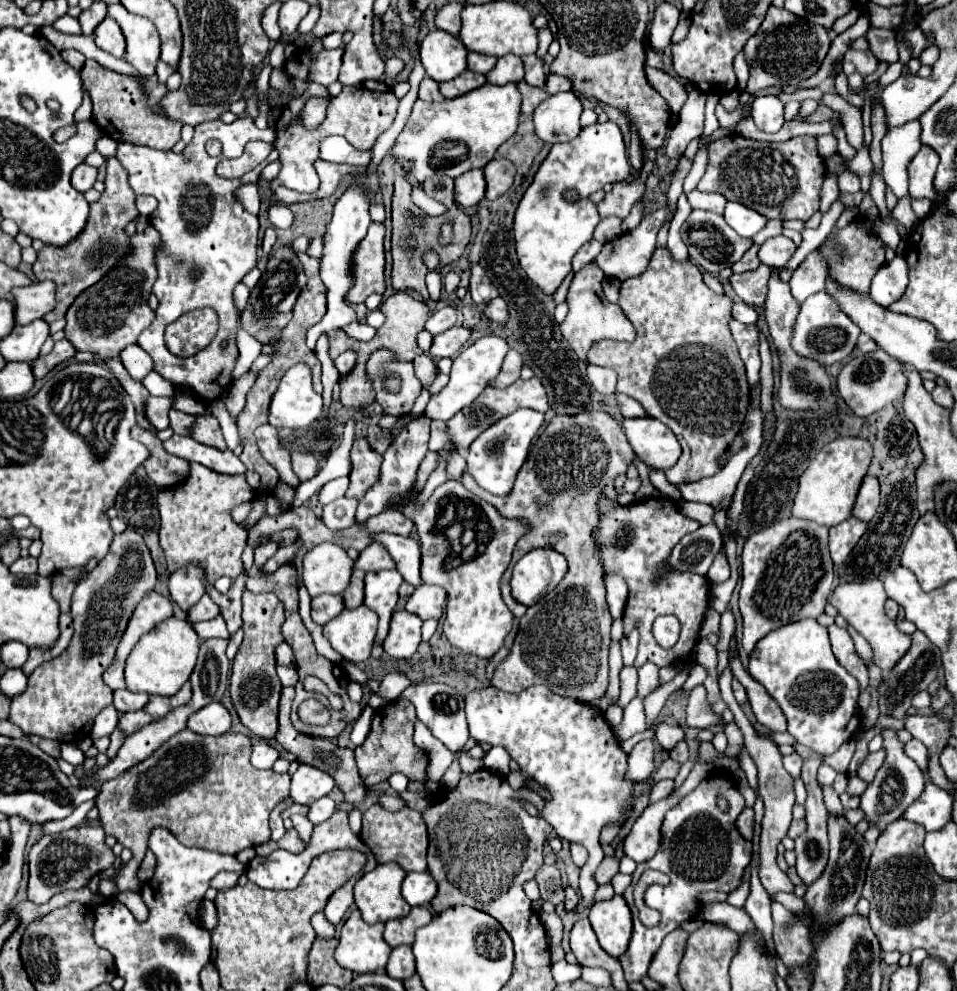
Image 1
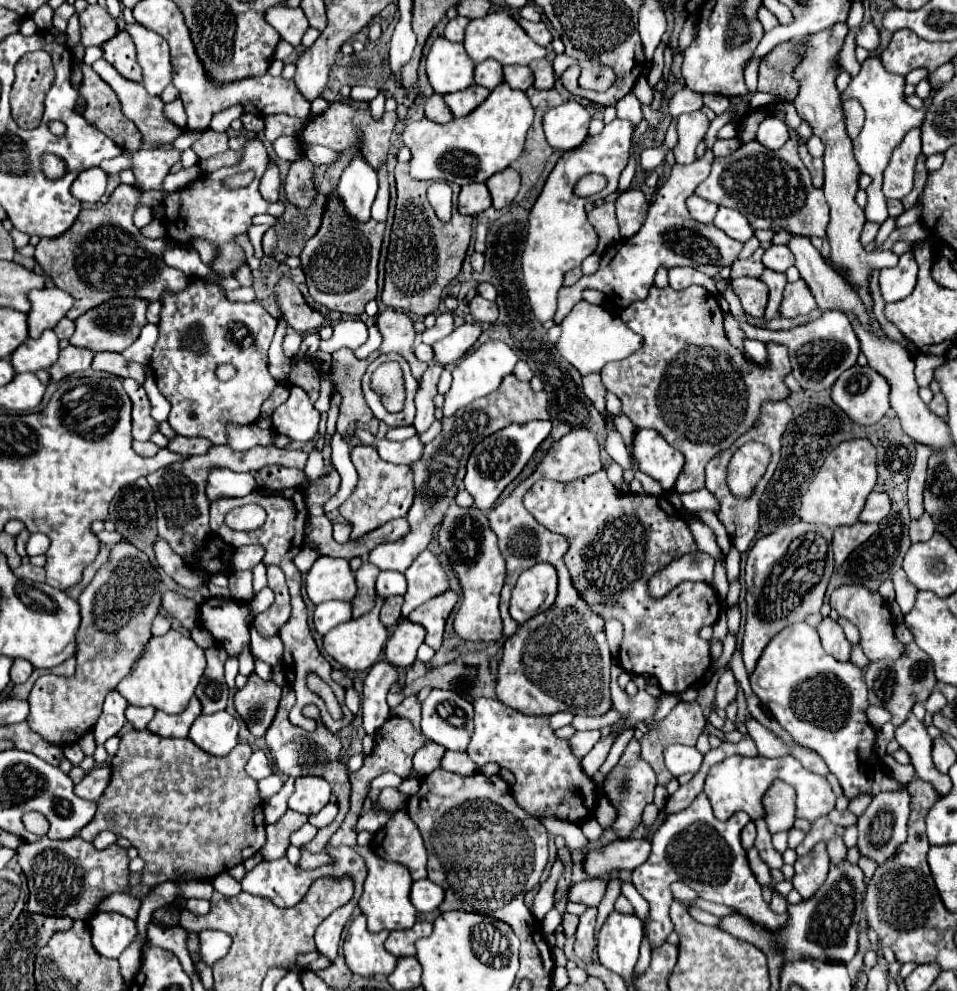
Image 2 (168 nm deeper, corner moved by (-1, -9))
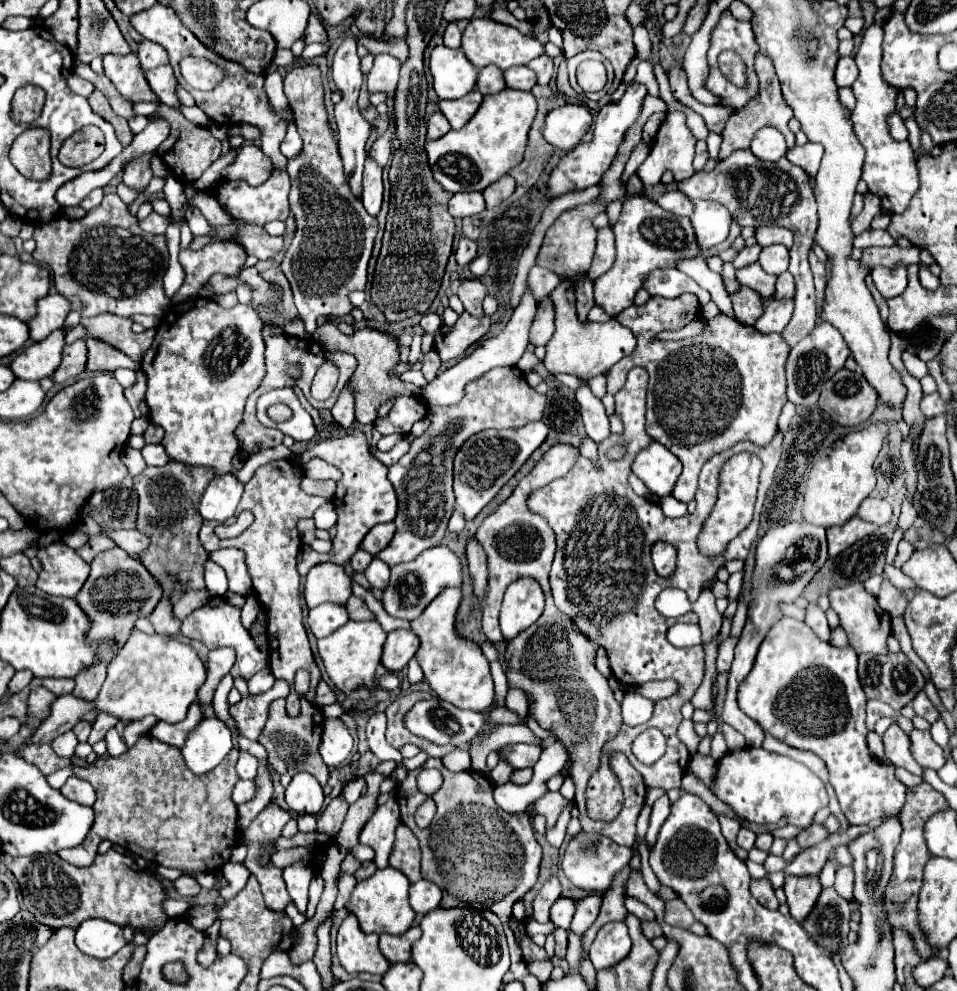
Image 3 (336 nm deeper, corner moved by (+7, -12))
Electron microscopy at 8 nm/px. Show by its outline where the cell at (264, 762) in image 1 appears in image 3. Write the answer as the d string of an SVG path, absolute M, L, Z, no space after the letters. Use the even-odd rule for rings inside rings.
M239 752L239 762L237 762L237 774L241 778L255 778L259 770L259 760L251 756L249 752Z

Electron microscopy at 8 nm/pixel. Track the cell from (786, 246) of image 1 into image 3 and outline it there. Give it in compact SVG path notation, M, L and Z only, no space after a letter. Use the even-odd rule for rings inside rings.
M773 244L761 250L759 264L767 274L781 274L789 266L789 250L783 244Z

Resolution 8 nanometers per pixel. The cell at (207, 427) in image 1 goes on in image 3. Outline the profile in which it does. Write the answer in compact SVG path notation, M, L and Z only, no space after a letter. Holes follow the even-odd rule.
M147 444L143 450L141 450L147 466L165 466L171 462L171 458L167 456L165 448L161 444Z

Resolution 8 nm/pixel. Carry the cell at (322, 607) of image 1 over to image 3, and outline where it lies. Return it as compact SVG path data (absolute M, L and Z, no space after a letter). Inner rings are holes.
M319 604L309 610L307 624L309 624L315 638L325 638L331 632L335 632L337 628L341 628L347 620L349 620L349 616L347 616L345 606Z

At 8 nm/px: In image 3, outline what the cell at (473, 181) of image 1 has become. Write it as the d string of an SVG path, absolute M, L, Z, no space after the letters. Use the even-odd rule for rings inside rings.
M457 192L449 200L449 212L453 218L473 216L485 210L485 200L481 192Z

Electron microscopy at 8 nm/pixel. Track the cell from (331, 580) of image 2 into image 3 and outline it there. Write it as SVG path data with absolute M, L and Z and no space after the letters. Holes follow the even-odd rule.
M331 562L317 564L309 570L305 578L303 596L309 608L323 602L345 604L347 598L351 596L351 580L345 574L343 566L337 566Z

